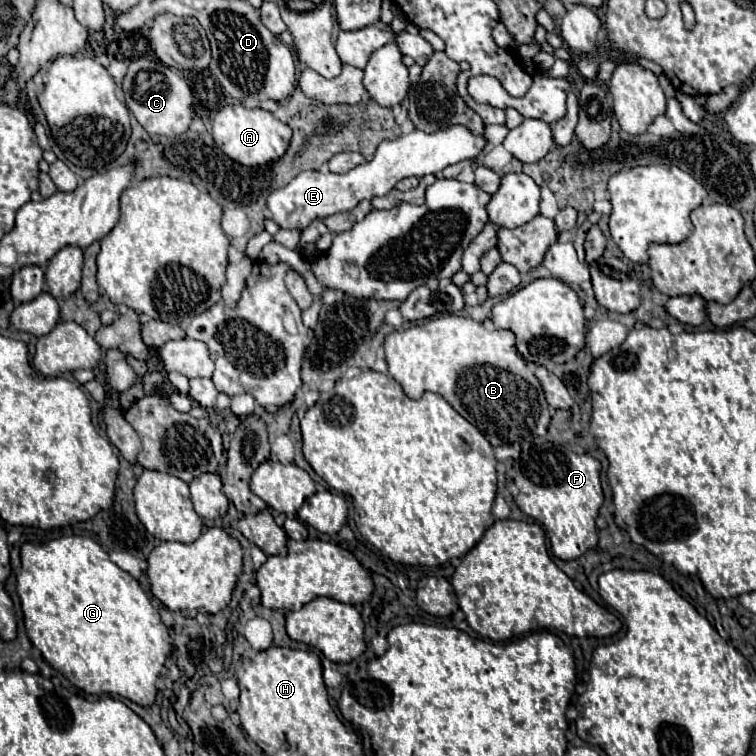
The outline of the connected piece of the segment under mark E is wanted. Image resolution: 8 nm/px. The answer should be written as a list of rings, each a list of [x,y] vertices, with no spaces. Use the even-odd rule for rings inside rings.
[[[449,126],[435,134],[413,130],[407,136],[381,142],[371,162],[365,162],[345,174],[333,174],[333,172],[323,174],[317,170],[301,172],[287,186],[271,192],[267,198],[267,206],[273,212],[273,220],[279,228],[303,232],[313,220],[319,218],[323,220],[337,212],[349,212],[361,200],[373,200],[375,196],[389,194],[401,178],[409,178],[409,176],[421,178],[427,174],[441,174],[441,170],[451,164],[457,164],[467,158],[477,158],[483,146],[485,146],[485,136],[473,136],[465,126]]]

